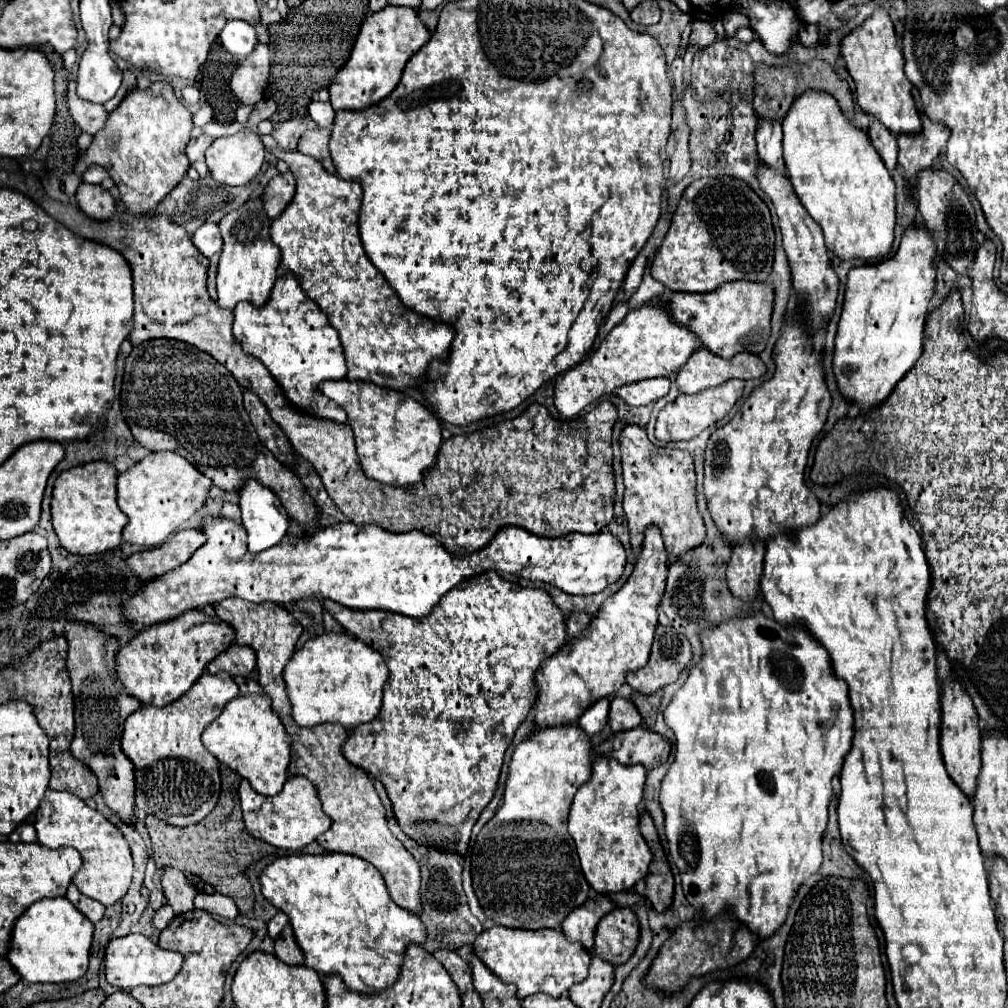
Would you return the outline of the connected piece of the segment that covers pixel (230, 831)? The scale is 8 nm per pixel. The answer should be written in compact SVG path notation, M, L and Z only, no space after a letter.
M233 773L233 775L221 775L221 779L223 779L223 789L219 803L201 823L187 827L173 827L159 821L157 817L147 817L147 827L153 843L153 861L159 869L163 867L181 869L185 877L197 887L197 891L227 895L237 903L239 913L247 913L253 909L255 893L243 871L249 863L273 855L275 847L249 835L243 825L239 795L237 795L241 777Z

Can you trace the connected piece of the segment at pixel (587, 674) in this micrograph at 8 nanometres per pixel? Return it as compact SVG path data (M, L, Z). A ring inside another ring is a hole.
M649 527L645 529L639 559L627 583L603 601L597 615L577 639L569 639L539 667L539 697L533 707L535 723L539 727L575 723L589 705L603 697L611 699L625 683L627 671L637 671L647 663L657 627L657 607L667 583L667 569L669 557L661 531L657 527Z

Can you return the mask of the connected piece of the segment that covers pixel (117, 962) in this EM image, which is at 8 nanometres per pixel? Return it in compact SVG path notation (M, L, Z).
M125 935L125 937L113 937L105 949L105 975L107 981L119 989L131 991L139 985L155 987L169 983L183 967L185 955L175 951L165 951L159 945L151 943L149 937L141 935Z

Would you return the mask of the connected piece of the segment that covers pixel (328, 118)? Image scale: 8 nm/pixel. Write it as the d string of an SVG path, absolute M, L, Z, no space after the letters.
M313 101L309 105L309 117L319 127L331 127L333 125L333 119L335 119L335 111L333 111L331 103L317 103L317 101Z

